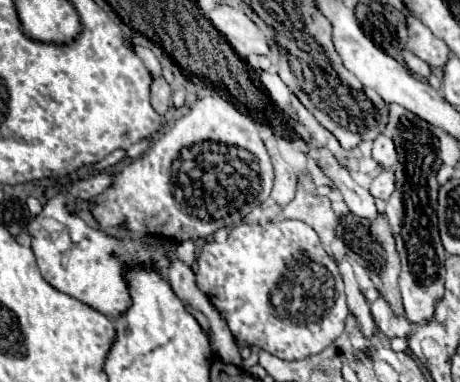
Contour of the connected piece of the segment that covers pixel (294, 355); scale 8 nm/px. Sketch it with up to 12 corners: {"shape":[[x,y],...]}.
{"shape":[[302,221],[206,241],[196,285],[284,361],[344,331],[338,265]]}

